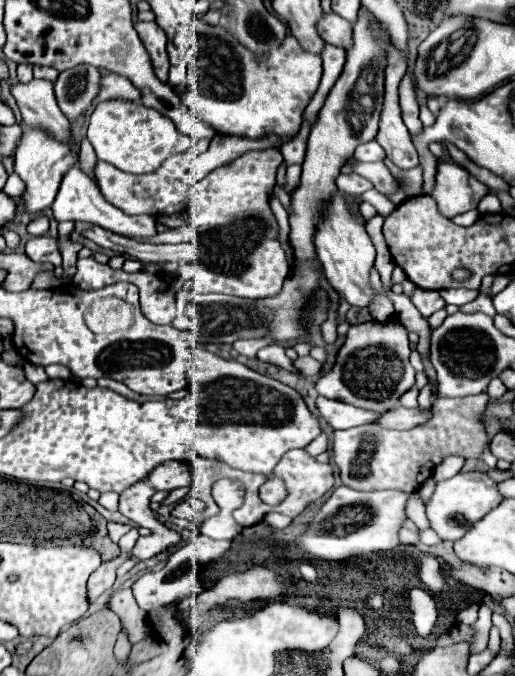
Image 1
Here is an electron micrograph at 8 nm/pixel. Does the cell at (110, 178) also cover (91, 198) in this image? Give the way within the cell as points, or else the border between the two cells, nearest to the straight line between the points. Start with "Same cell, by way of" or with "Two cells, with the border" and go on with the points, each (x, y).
Two cells, with the border (95, 181), (107, 202), (117, 206), (125, 214), (130, 214), (131, 216), (151, 215), (156, 217), (157, 223)

